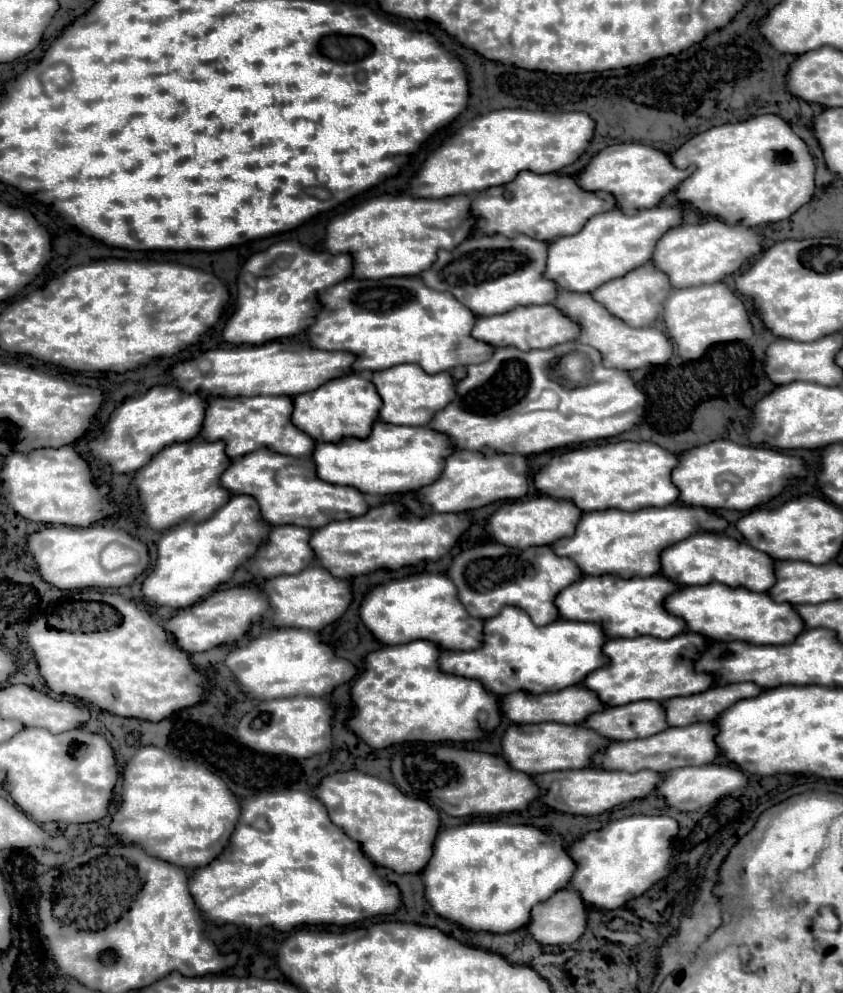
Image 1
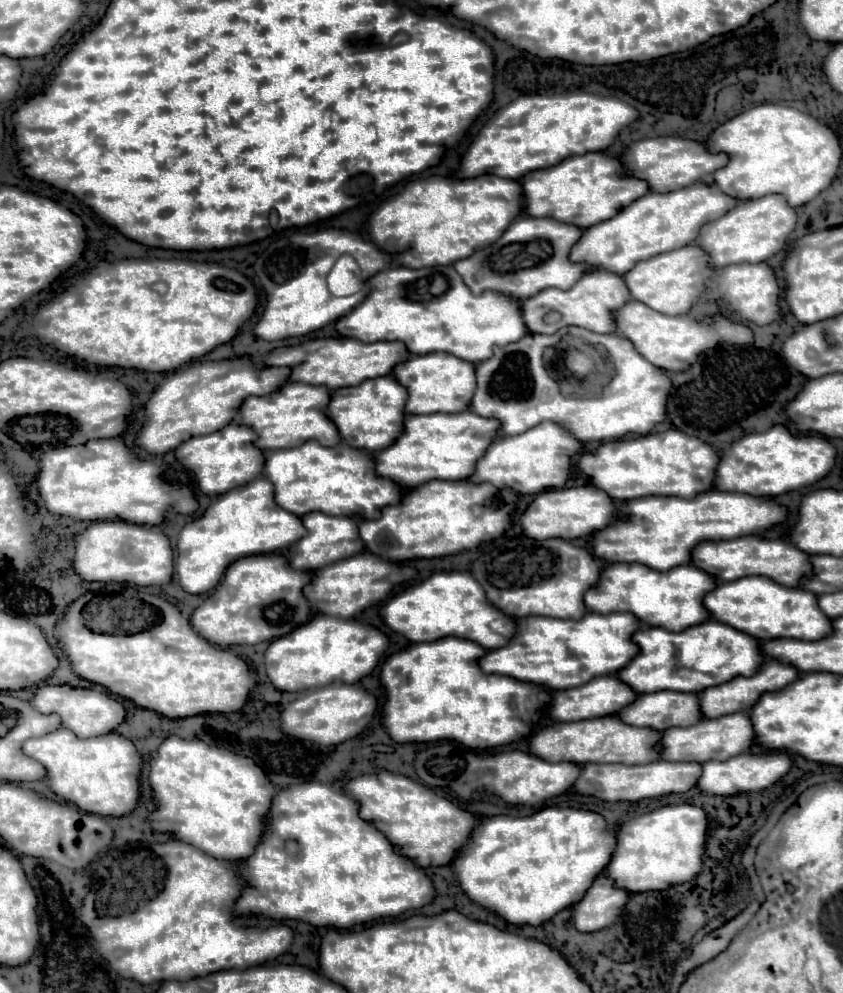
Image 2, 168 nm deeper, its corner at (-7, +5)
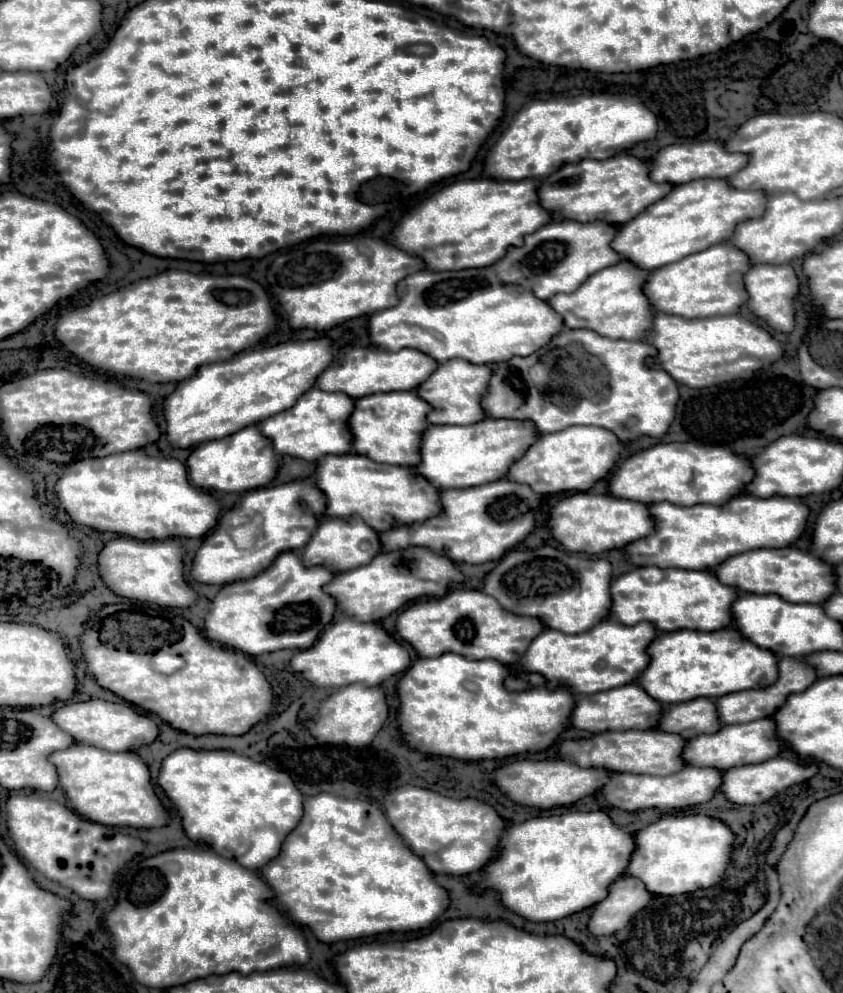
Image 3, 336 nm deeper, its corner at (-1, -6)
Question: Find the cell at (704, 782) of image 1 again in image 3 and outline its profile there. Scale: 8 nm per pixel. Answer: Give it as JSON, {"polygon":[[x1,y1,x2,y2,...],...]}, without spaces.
{"polygon":[[776,757,776,759,768,759,764,763,756,763,756,765,744,765,744,767,732,767,726,769,722,773,722,785,720,785,720,793,736,803,736,805,758,805,758,803,766,803,768,799,772,799,776,793,808,781,814,773,818,771,816,763,800,763,794,759,786,759,786,757]]}

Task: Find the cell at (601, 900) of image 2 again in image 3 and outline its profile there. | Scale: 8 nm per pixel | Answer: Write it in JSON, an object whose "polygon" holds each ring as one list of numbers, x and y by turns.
{"polygon":[[630,875,618,877,608,887,606,899,594,905,586,931,596,937,622,931,632,915,648,905,650,897,652,895,646,891,640,879,634,879]]}

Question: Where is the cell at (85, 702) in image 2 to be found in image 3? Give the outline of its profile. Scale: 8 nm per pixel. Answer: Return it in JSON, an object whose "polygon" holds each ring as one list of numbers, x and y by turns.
{"polygon":[[92,699,84,703,68,703,52,713,54,723,70,733,76,743,86,743,104,751,130,751,142,743,152,743,158,735,158,727,144,715,138,715,126,703,108,703,102,699]]}

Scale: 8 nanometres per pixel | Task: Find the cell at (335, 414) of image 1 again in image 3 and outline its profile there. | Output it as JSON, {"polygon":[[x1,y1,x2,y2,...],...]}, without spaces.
{"polygon":[[412,391,372,393,354,401,354,411,348,419,348,431,352,435,352,451,368,455,376,463,414,467,420,463,420,435,428,427,426,413,430,411]]}

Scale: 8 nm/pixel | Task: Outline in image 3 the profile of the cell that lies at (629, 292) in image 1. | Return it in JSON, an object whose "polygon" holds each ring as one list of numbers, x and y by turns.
{"polygon":[[718,243,706,251,688,255,682,261,654,269,642,289,648,295,652,309,666,315,678,315,684,319,732,315,746,303,742,275,748,269,748,257,740,249,734,249,728,243]]}

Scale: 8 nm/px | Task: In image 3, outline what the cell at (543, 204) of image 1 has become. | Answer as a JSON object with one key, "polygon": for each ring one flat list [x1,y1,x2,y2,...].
{"polygon":[[618,155,606,161,584,159,580,163,570,163,556,173,542,179,538,187,540,205,552,215,554,221,572,219,578,223,606,221,624,225,648,205,662,199,672,189,670,183,654,183,648,177,646,161,630,155]]}

